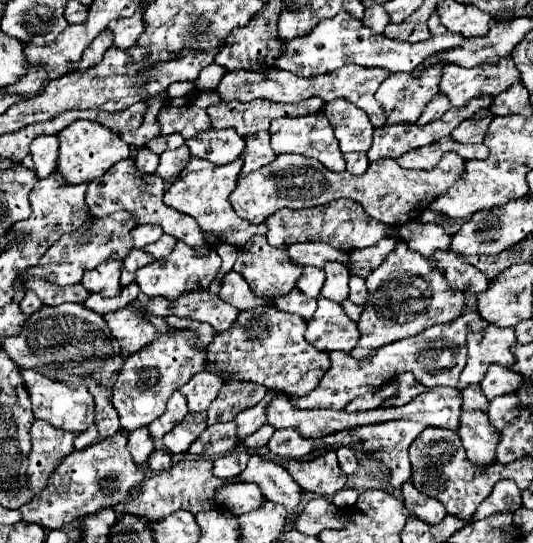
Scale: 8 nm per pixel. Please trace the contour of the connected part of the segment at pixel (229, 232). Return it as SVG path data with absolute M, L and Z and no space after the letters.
M194 157L194 159L190 159L190 165L186 165L186 171L182 171L182 175L178 175L174 179L174 183L170 185L170 189L164 193L164 203L168 207L178 209L184 215L194 217L202 231L212 231L218 235L220 241L242 247L254 235L258 235L258 233L264 235L268 231L268 227L264 223L262 225L246 223L242 217L236 215L236 211L232 211L228 197L236 187L236 179L238 179L240 171L242 171L242 159L240 157L228 165L222 165L222 167Z

